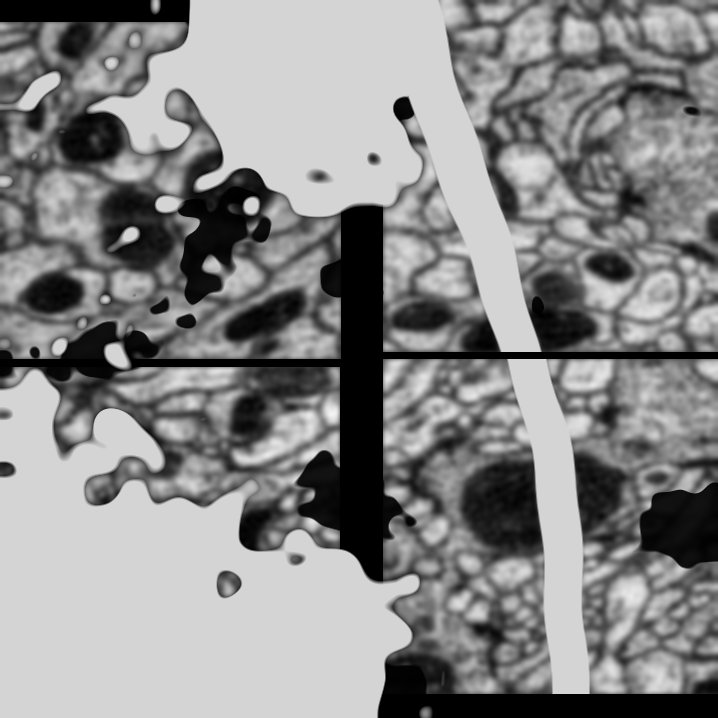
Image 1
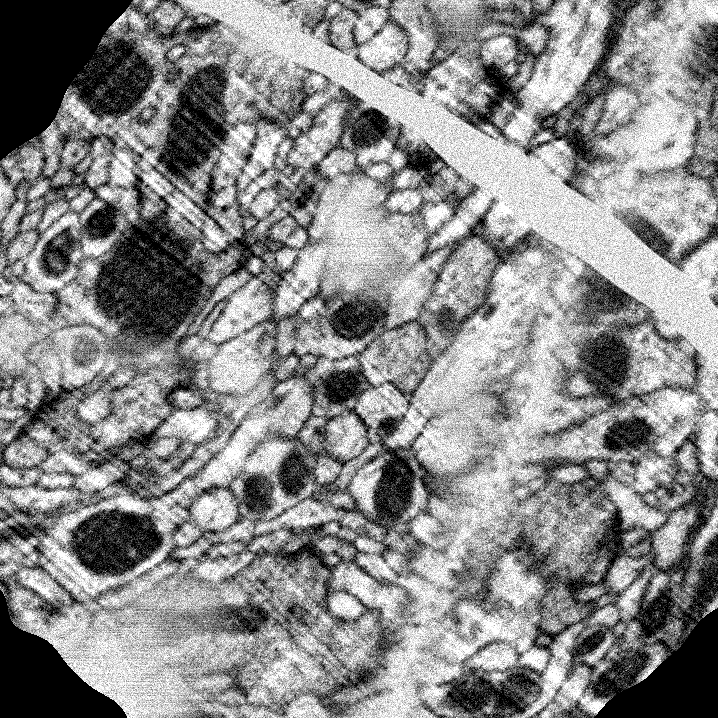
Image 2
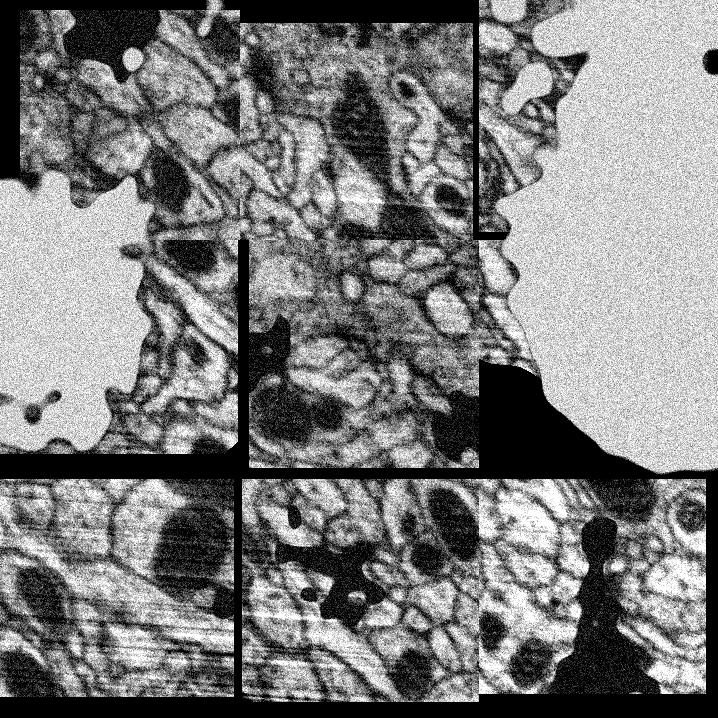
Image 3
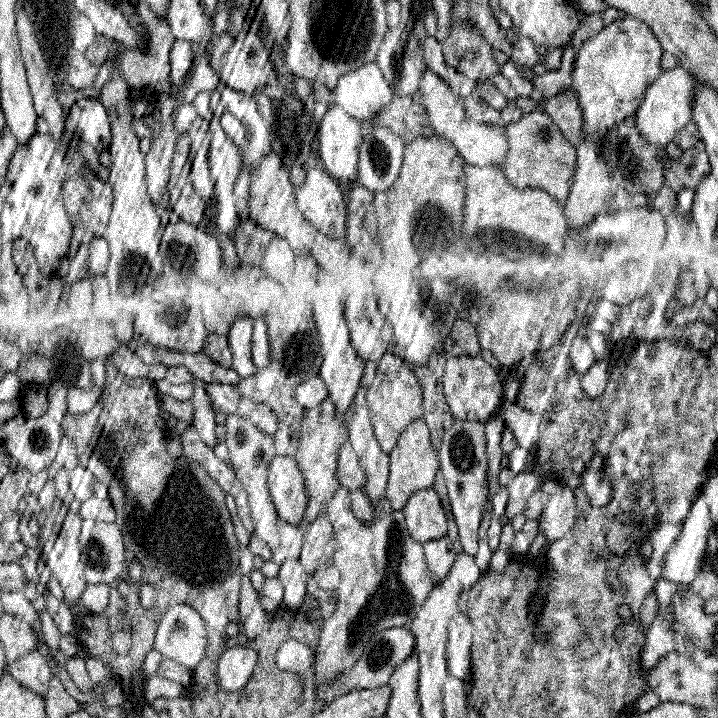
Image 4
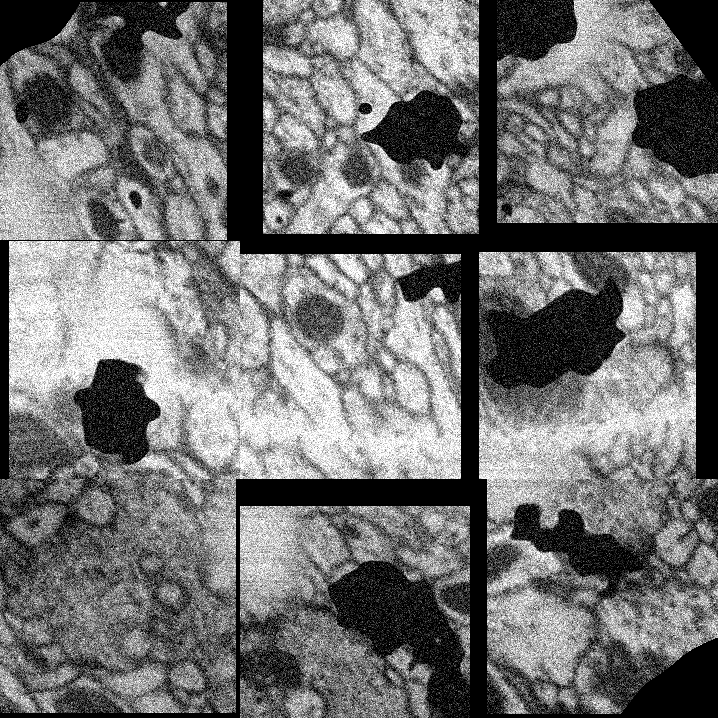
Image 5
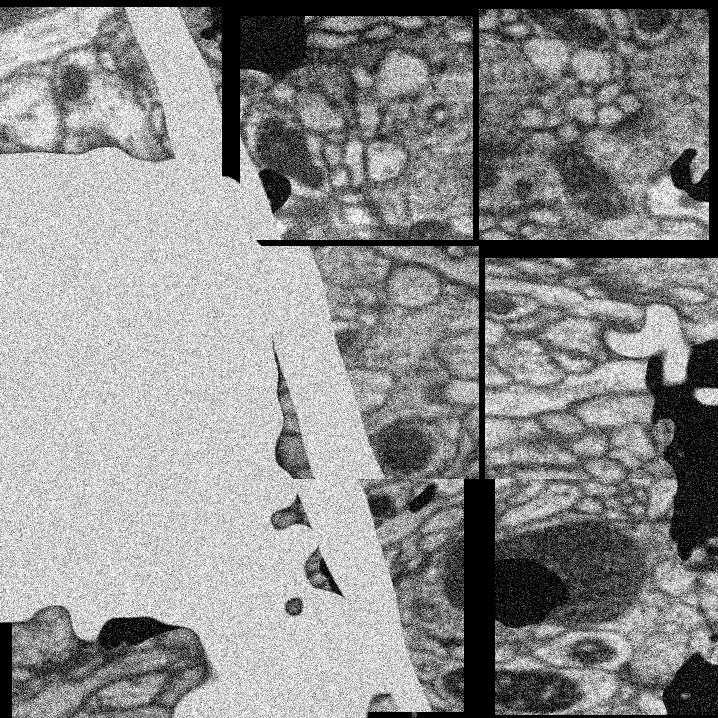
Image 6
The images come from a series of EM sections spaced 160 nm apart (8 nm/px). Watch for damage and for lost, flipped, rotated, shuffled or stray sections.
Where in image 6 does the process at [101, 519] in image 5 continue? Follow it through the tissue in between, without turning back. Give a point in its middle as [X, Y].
[385, 162]

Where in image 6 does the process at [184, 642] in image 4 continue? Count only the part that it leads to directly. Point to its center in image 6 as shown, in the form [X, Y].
[674, 578]

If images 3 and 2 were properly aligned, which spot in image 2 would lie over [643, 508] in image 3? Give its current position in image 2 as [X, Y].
[134, 334]

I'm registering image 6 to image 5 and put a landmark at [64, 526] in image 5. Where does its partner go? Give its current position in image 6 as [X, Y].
[393, 122]

